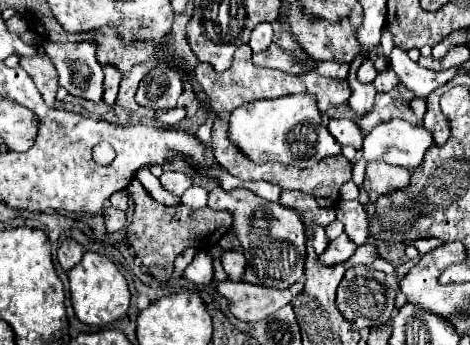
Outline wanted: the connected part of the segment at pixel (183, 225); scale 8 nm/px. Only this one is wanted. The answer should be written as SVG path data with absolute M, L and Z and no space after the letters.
M137 178L131 180L127 186L127 192L131 194L131 198L135 202L133 222L127 228L127 240L129 240L131 248L135 250L135 254L141 258L141 262L149 268L153 278L159 282L165 282L171 276L173 262L183 250L187 250L189 246L195 246L199 250L217 246L219 240L233 226L233 214L227 210L217 212L217 210L211 210L209 206L201 208L201 210L193 210L183 204L163 206L145 192L145 188L141 186L141 182Z

